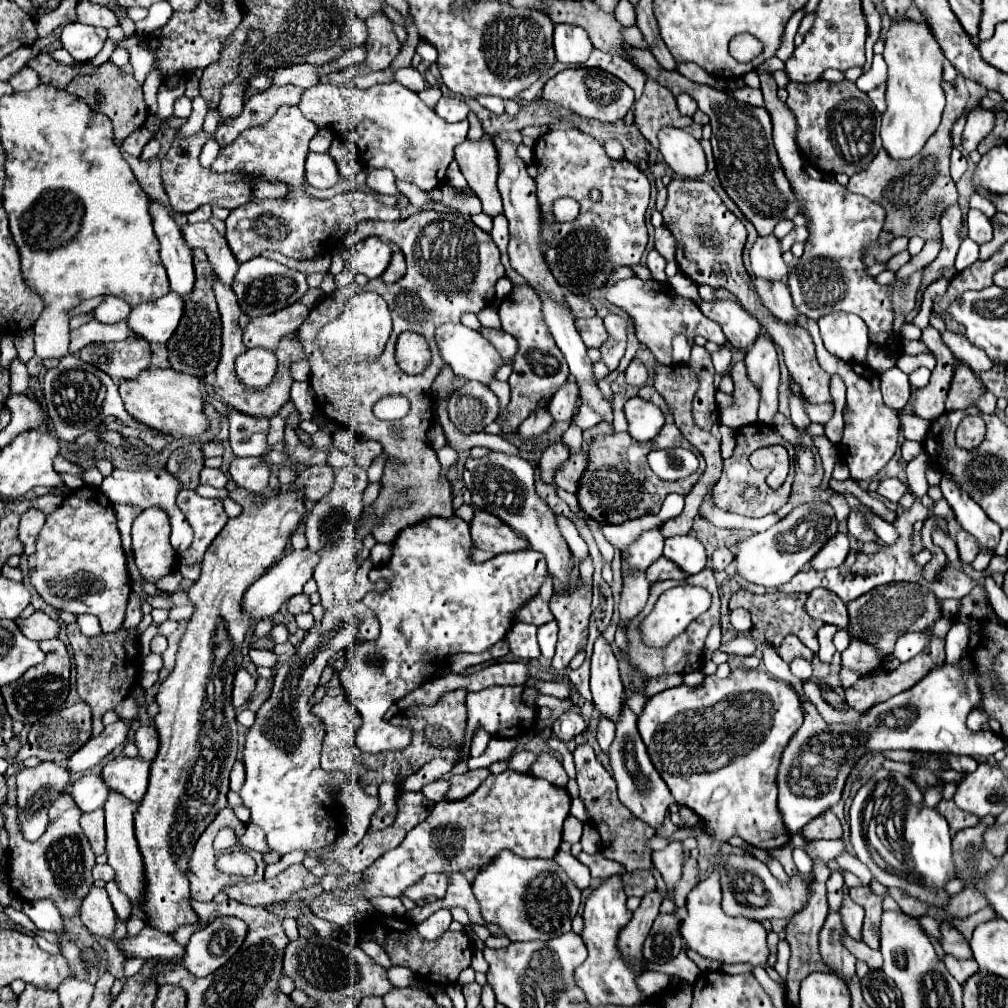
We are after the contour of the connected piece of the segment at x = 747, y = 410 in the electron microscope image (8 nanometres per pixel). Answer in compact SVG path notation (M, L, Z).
M744 362L734 364L730 370L730 376L734 380L734 394L732 394L734 406L722 410L720 420L724 426L738 430L738 428L754 424L758 420L756 412L758 412L758 402L760 402L760 390L748 378Z

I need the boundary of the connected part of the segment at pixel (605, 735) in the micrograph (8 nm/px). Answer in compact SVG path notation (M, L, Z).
M600 716L596 738L598 738L598 744L600 744L602 752L608 752L608 744L614 740L614 722L606 720L606 716Z

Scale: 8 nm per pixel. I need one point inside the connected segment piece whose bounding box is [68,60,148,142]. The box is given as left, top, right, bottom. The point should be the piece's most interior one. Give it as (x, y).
(117, 95)

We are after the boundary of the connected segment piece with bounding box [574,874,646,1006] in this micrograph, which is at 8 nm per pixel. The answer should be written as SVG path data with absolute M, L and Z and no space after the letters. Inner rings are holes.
M616 874L604 880L596 890L590 892L584 904L584 944L588 948L588 958L576 968L574 978L576 984L584 990L590 1006L600 1004L618 1004L618 1006L636 1006L646 1000L646 996L636 986L636 976L646 970L646 962L640 966L630 966L626 960L620 958L616 948L618 932L630 922L632 912L626 908L626 894L622 888L622 878Z

